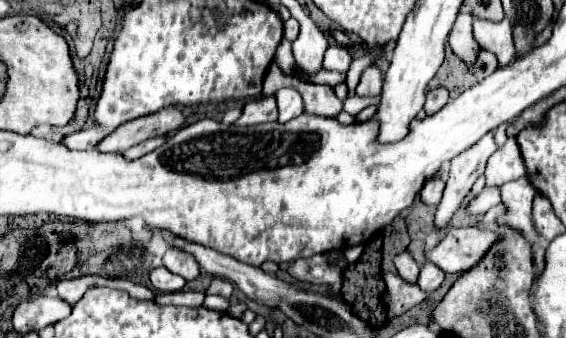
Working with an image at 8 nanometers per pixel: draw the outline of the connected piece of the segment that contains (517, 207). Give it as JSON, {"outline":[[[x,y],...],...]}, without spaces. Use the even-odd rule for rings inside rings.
{"outline":[[[527,176],[503,184],[501,186],[501,202],[505,206],[505,212],[497,218],[497,226],[515,228],[529,240],[537,276],[539,276],[543,272],[543,264],[545,264],[545,250],[539,246],[539,234],[531,220],[531,204],[533,204],[535,194],[537,194],[537,190],[527,180]]]}

